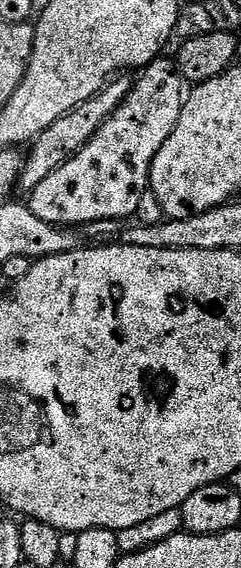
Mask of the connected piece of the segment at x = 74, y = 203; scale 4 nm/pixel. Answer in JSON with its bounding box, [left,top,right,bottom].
[27,80,184,227]

